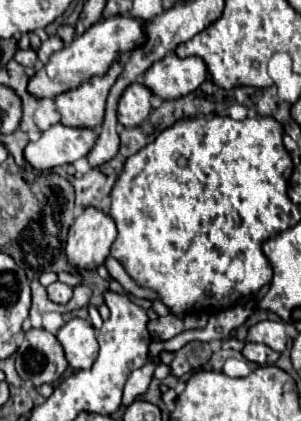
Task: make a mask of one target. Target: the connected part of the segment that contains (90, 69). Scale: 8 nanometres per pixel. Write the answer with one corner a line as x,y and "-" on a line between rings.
127,17
101,19
99,23
91,25
83,35
77,35
69,47
63,47
59,53
55,53
41,69
37,69
27,81
27,91
37,99
45,99
45,97
55,99
57,95
79,87
91,77
107,73
109,65
121,53
135,49
135,45
141,45
143,41
145,41
145,33
137,19
127,19

